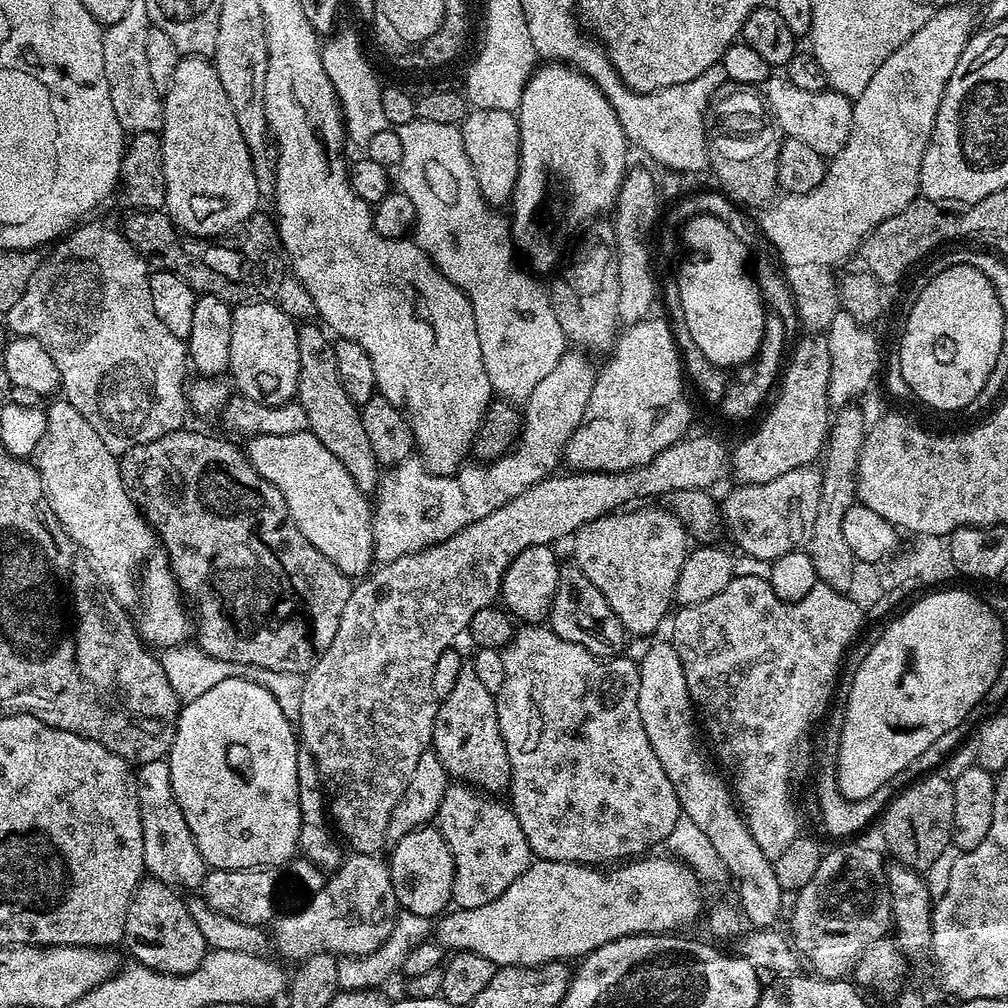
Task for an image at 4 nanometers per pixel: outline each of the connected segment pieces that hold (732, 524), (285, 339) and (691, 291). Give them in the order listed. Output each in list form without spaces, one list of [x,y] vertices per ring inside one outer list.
[[[795,468],[782,478],[761,484],[740,484],[722,500],[722,524],[732,540],[756,562],[771,562],[782,554],[797,551],[814,526],[820,501],[821,469]]]
[[[264,300],[233,307],[228,367],[243,395],[270,406],[287,404],[295,397],[300,365],[297,327],[297,321],[291,316]]]
[[[697,215],[682,228],[680,244],[688,253],[680,260],[674,292],[682,298],[691,337],[706,358],[723,370],[755,361],[764,333],[766,304],[750,271],[748,252],[729,226],[710,215]]]

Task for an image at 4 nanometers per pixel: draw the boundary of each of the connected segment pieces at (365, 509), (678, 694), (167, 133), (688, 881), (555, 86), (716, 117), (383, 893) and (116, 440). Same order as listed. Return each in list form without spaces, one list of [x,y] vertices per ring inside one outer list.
[[[309,431],[281,436],[253,436],[247,441],[246,451],[254,470],[258,470],[258,474],[262,474],[266,482],[282,490],[292,520],[298,530],[302,530],[310,546],[326,554],[326,558],[330,558],[330,562],[334,562],[334,566],[338,566],[344,576],[367,576],[374,564],[373,505],[369,497],[362,490],[358,490],[358,486],[354,486],[354,478],[346,474],[346,466],[342,466],[342,462],[338,462],[338,458],[334,458],[334,454],[330,454],[330,450],[326,450],[326,446],[322,446],[322,442],[318,442],[318,438],[314,438]]]
[[[667,639],[660,640],[645,650],[644,657],[639,657],[638,667],[638,714],[642,714],[646,738],[650,738],[654,754],[658,754],[658,762],[662,762],[666,778],[670,778],[670,786],[674,786],[681,813],[710,839],[716,853],[726,864],[731,879],[736,880],[740,900],[738,906],[749,925],[773,927],[782,908],[784,889],[774,874],[773,863],[762,853],[758,842],[750,834],[727,781],[714,766],[712,768],[700,744],[696,711],[689,696],[689,687],[686,686],[678,650],[674,650]]]
[[[186,56],[180,59],[174,70],[172,85],[163,93],[162,99],[164,102],[162,139],[164,141],[164,177],[166,178],[166,198],[164,199],[166,214],[181,233],[192,238],[219,238],[231,233],[246,218],[257,215],[259,208],[256,207],[262,203],[262,197],[258,190],[258,182],[254,178],[252,155],[242,138],[242,130],[238,130],[238,122],[234,119],[234,106],[230,106],[230,98],[226,98],[226,90],[222,90],[222,78],[218,78],[215,63],[202,56]]]
[[[648,854],[643,858],[633,859],[631,862],[625,863],[617,872],[612,872],[607,876],[604,870],[596,866],[586,864],[567,864],[566,862],[554,862],[553,860],[536,860],[528,865],[528,869],[524,871],[518,879],[508,887],[505,892],[498,898],[494,898],[494,902],[490,902],[481,908],[456,908],[443,913],[435,921],[434,936],[439,943],[443,944],[445,949],[452,952],[473,952],[474,954],[482,954],[482,958],[490,958],[490,962],[497,966],[507,966],[510,964],[549,964],[551,960],[561,962],[572,962],[577,958],[583,958],[588,953],[595,950],[598,946],[602,946],[611,940],[617,940],[623,936],[631,936],[633,934],[672,934],[683,924],[688,924],[700,912],[700,889],[702,884],[697,879],[696,873],[692,871],[681,859],[673,858],[671,855],[652,856],[656,854]]]
[[[555,62],[545,63],[543,66],[537,67],[529,77],[522,90],[522,98],[520,107],[515,113],[516,125],[520,128],[520,173],[516,179],[516,185],[510,197],[510,209],[512,208],[512,220],[510,216],[510,231],[515,247],[524,251],[524,256],[528,259],[527,267],[533,273],[548,272],[560,260],[560,247],[564,244],[564,239],[575,230],[579,224],[584,224],[592,216],[600,216],[603,212],[611,213],[616,207],[616,199],[620,193],[620,187],[624,181],[624,176],[628,173],[630,161],[628,161],[628,152],[630,153],[630,145],[626,134],[622,130],[622,122],[618,122],[618,114],[614,114],[614,106],[610,106],[610,102],[602,94],[602,90],[598,90],[598,86],[594,86],[594,82],[590,82],[590,78],[586,78],[582,73],[577,72],[575,68],[567,64],[558,64]]]
[[[724,83],[713,94],[712,102],[708,105],[706,131],[710,168],[711,171],[716,171],[721,184],[719,187],[723,189],[728,199],[740,206],[767,205],[778,192],[776,175],[778,174],[778,154],[782,143],[782,133],[776,121],[772,119],[772,114],[768,110],[767,103],[762,99],[761,93],[747,84]]]
[[[361,852],[349,855],[325,879],[324,888],[303,906],[297,907],[300,908],[297,912],[289,916],[277,915],[270,928],[273,949],[291,962],[323,952],[342,957],[361,956],[378,950],[378,946],[390,938],[398,915],[392,875],[387,863],[380,859],[379,855],[367,856]]]
[[[84,222],[73,227],[51,249],[53,252],[49,251],[45,255],[38,270],[34,270],[34,278],[30,278],[26,290],[22,290],[22,298],[18,298],[18,302],[14,302],[14,306],[6,314],[6,320],[8,320],[8,328],[12,334],[32,336],[38,342],[42,342],[42,346],[46,346],[50,358],[54,358],[54,366],[58,366],[63,395],[80,411],[82,418],[86,418],[86,422],[90,422],[90,426],[94,426],[94,430],[98,430],[98,434],[108,441],[109,450],[117,454],[124,454],[134,446],[149,444],[166,434],[179,432],[185,427],[184,415],[189,415],[190,412],[186,395],[186,380],[184,384],[184,364],[186,368],[189,363],[188,349],[185,341],[170,334],[170,330],[166,330],[166,326],[162,326],[162,322],[158,322],[158,314],[154,314],[154,302],[150,302],[150,269],[146,261],[130,246],[123,231],[119,227],[111,228],[108,224],[88,223]]]

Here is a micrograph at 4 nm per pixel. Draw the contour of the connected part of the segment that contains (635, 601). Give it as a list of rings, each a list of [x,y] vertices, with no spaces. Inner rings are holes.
[[[640,506],[637,512],[628,512],[632,510],[620,510],[610,516],[603,516],[597,520],[591,520],[581,526],[581,528],[575,532],[574,539],[571,541],[572,552],[574,555],[574,562],[582,570],[582,574],[586,574],[586,578],[590,578],[590,582],[594,582],[594,586],[598,586],[598,590],[602,590],[602,598],[606,598],[606,602],[610,602],[610,610],[614,610],[614,614],[618,614],[618,618],[622,622],[625,633],[631,634],[632,632],[636,636],[648,636],[660,623],[665,620],[669,615],[670,609],[674,604],[674,597],[676,594],[676,583],[678,578],[682,574],[682,566],[684,565],[684,559],[687,558],[690,551],[690,537],[684,527],[684,523],[680,520],[680,517],[676,516],[671,510],[663,508],[661,506],[655,506],[655,508],[644,508],[648,506]]]

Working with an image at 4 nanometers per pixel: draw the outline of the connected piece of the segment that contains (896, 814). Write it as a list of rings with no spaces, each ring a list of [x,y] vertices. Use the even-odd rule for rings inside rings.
[[[928,774],[897,791],[882,812],[884,840],[895,859],[916,872],[927,873],[938,854],[952,843],[954,826],[954,790],[952,781],[943,774]]]

